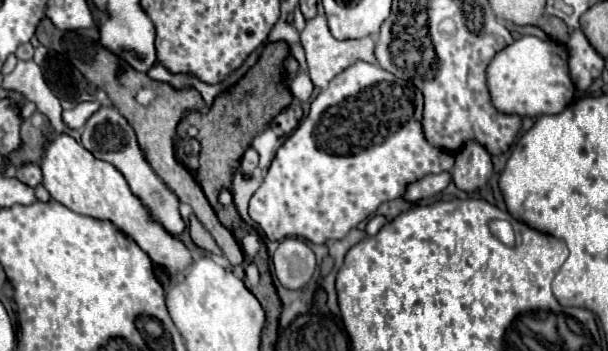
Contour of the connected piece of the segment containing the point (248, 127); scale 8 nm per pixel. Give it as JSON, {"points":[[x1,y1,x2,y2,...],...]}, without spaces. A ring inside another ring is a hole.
{"points":[[271,42,265,44,265,50,259,58,259,62,249,70,249,74,235,84,235,88,229,94,221,94,209,114,201,112,187,112,183,122,189,126,197,128,197,140,201,144,201,154,199,154,199,170,195,172,195,180,205,192,209,204,213,206,215,214,219,216,221,224,227,226,231,232,247,232,251,230,247,222,239,216,235,206,221,206,217,200,217,194,221,188,231,188,233,174,241,164,243,154,247,148,251,148,251,142,255,136,259,136,263,130,269,128,271,120,287,110,293,102,293,94,289,86,285,84,287,74,285,74,285,60,291,56,291,48,287,42]]}

